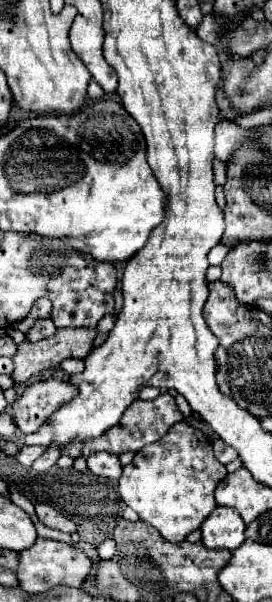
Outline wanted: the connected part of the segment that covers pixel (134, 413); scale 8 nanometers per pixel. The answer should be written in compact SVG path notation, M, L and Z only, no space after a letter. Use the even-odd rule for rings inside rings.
M169 393L159 395L153 401L139 401L137 399L123 413L119 425L113 425L113 429L105 431L101 437L95 437L95 441L85 443L85 455L95 453L95 451L107 451L107 453L113 453L113 455L121 455L125 451L139 451L145 445L159 441L171 429L171 425L181 421L181 419L183 419L183 413L179 411L179 407L175 403L175 397L169 395Z

